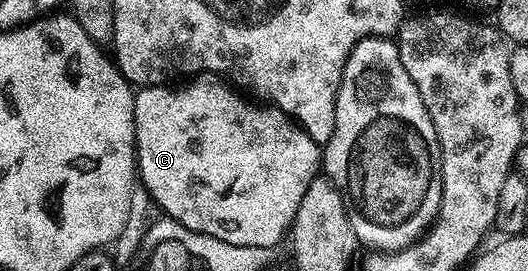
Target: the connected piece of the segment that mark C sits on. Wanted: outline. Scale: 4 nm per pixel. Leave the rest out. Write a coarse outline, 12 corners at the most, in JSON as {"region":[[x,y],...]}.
{"region":[[223,77],[135,91],[149,196],[279,247],[321,147]]}

